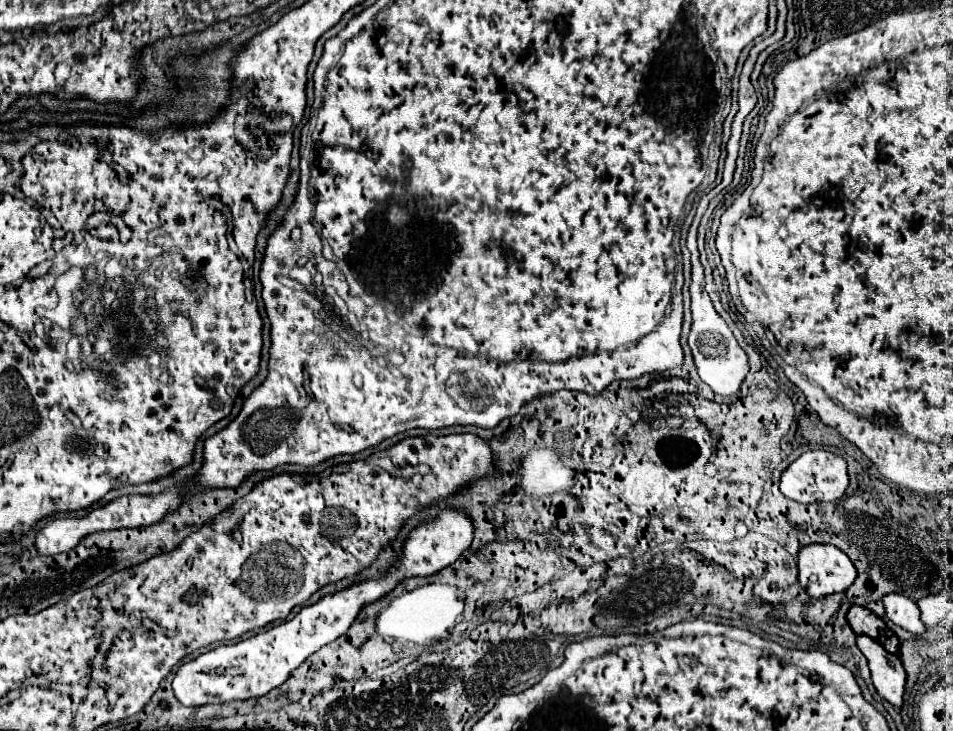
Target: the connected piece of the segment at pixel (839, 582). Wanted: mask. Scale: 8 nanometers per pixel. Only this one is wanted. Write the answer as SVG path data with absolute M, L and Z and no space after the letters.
M811 543L797 553L799 585L811 597L845 591L857 577L851 559L835 545Z

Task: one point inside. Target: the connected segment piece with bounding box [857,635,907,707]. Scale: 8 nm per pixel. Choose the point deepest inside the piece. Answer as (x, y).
(887, 673)

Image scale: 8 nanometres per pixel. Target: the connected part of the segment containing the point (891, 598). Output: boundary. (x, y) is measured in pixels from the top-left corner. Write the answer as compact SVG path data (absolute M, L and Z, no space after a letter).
M887 593L887 597L883 597L883 605L885 605L887 617L893 623L901 625L903 629L907 629L913 635L925 633L925 625L919 619L919 607L915 601L911 601L909 597L905 597L901 593Z

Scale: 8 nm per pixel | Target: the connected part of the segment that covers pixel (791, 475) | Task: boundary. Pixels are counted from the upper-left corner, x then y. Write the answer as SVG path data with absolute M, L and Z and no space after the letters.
M807 451L799 455L783 473L781 473L781 491L785 497L799 501L799 503L813 503L813 501L837 501L845 495L849 485L847 477L847 463L843 457L831 451Z

